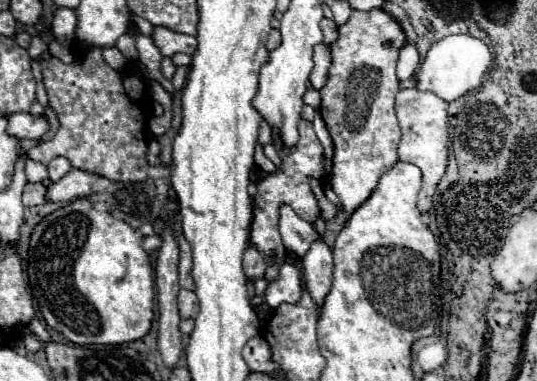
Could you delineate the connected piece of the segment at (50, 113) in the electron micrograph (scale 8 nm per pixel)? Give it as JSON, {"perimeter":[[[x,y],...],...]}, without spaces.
{"perimeter":[[[49,105],[45,108],[44,115],[48,118],[50,128],[48,132],[39,139],[41,142],[47,142],[51,140],[55,136],[59,128],[57,115]]]}

